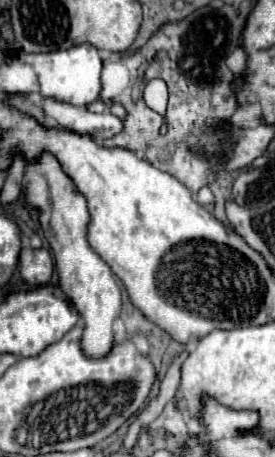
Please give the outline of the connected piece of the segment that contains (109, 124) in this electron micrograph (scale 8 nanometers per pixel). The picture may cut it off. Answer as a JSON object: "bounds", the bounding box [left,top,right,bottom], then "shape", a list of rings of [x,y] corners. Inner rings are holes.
{"bounds":[42,98,124,140],"shape":[[[46,98],[42,102],[42,110],[48,116],[48,122],[64,126],[82,136],[92,136],[94,140],[112,138],[124,128],[124,122],[108,110],[102,114],[92,114],[82,106],[70,106],[52,98]]]}

